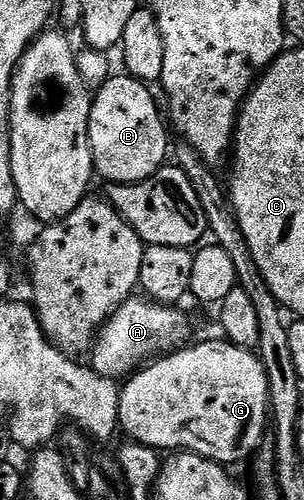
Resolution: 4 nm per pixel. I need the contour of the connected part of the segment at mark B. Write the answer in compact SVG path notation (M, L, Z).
M113 75L105 84L98 86L91 103L89 139L95 173L103 176L107 183L132 185L152 177L168 160L168 126L164 114L163 117L159 114L154 95L147 90L150 88L136 77L122 76Z

